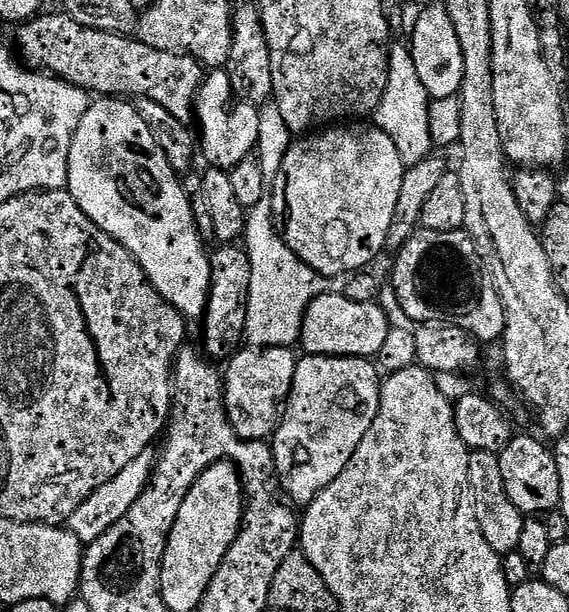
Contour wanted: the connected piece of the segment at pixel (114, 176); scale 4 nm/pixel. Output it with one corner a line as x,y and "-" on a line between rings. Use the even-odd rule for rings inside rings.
96,98
89,103
70,142
67,192
107,236
131,254
148,277
153,290
166,303
202,306
208,301
213,265
204,253
204,244
200,241
201,229
193,205
189,197
188,200
184,197
184,188
176,179
177,173
168,164
162,149
153,145
146,122
142,122
131,103
120,98

